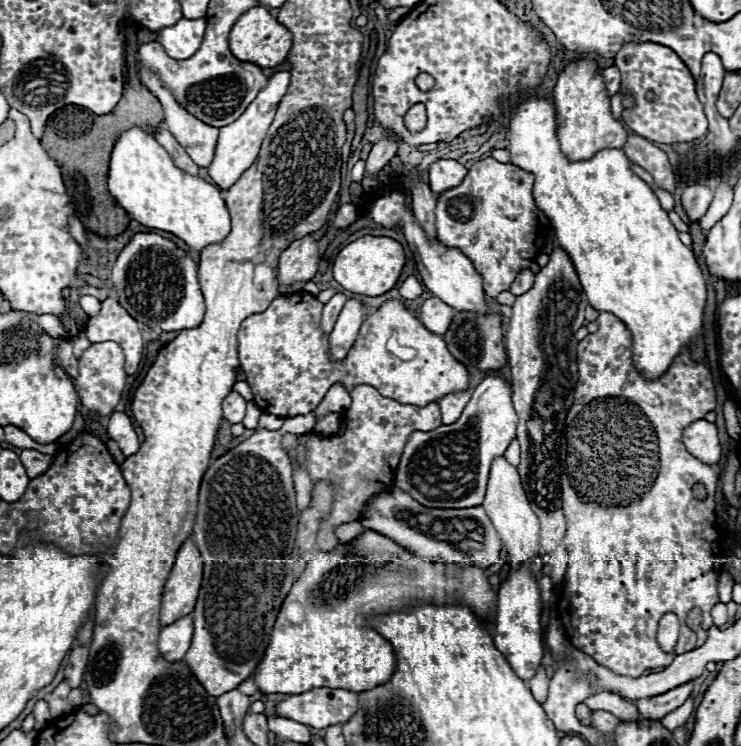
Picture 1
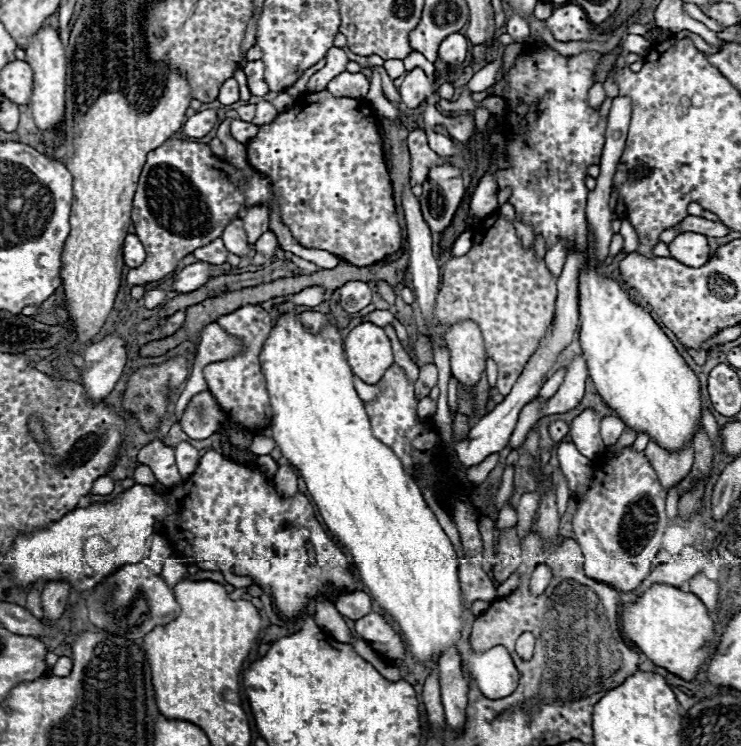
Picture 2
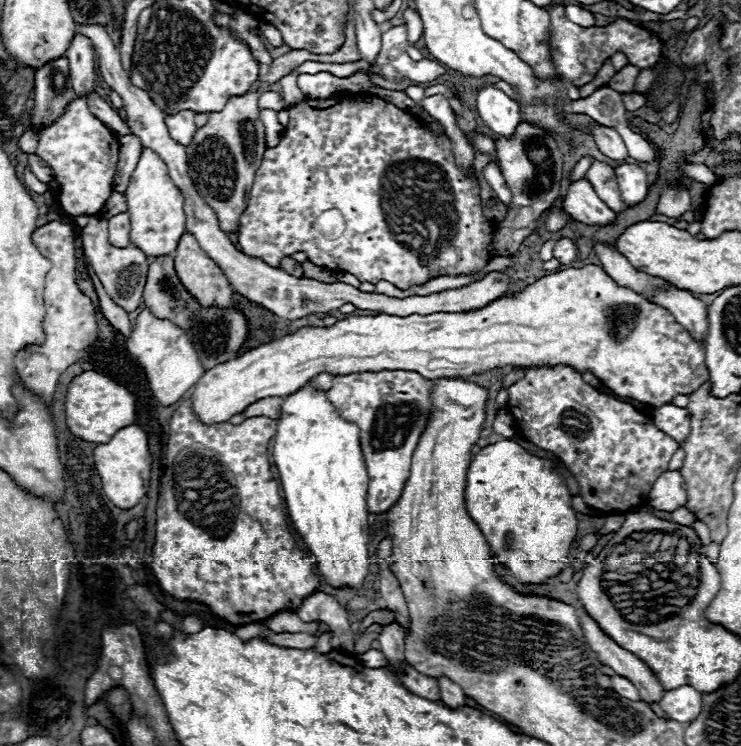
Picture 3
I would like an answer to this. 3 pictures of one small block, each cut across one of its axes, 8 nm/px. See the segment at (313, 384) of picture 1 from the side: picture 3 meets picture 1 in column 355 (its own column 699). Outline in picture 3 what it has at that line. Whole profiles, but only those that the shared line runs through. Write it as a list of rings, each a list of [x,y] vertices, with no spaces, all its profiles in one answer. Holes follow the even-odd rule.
[[[590,264],[584,268],[568,268],[548,274],[524,290],[498,298],[472,312],[436,312],[428,316],[410,314],[404,318],[388,314],[348,316],[330,328],[302,328],[290,336],[258,346],[240,358],[206,370],[192,388],[190,400],[192,412],[202,424],[220,424],[228,422],[234,414],[244,412],[260,398],[296,392],[320,372],[332,372],[336,376],[350,372],[406,370],[418,372],[428,380],[436,380],[444,376],[468,378],[506,366],[524,370],[540,366],[570,366],[578,374],[592,372],[616,396],[634,398],[654,408],[660,408],[660,404],[672,404],[678,394],[690,396],[708,380],[704,344],[694,342],[666,308],[652,304],[630,288],[618,286],[600,266]]]

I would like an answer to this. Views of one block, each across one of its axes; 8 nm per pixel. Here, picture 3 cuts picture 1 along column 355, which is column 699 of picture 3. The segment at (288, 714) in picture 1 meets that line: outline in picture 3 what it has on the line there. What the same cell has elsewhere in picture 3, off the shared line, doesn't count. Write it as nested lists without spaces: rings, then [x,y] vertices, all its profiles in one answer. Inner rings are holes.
[[[686,684],[686,686],[680,686],[676,690],[664,692],[664,696],[660,700],[660,708],[672,720],[676,720],[680,724],[688,724],[688,722],[696,720],[696,716],[700,714],[702,694]]]

